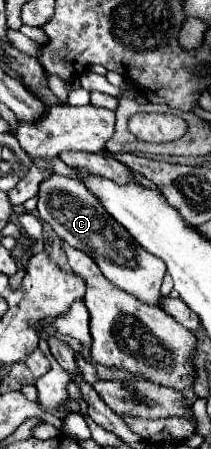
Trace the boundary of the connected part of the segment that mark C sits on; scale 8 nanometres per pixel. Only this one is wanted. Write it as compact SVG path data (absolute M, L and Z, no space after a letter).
M53 173L41 181L37 197L39 197L37 201L39 217L47 221L63 241L87 253L111 283L139 297L143 303L149 303L149 305L159 303L161 299L159 287L167 273L163 259L139 247L135 239L131 239L131 235L127 235L123 227L119 227L119 223L113 223L115 219L111 219L107 211L99 207L99 201L89 191L85 191L85 187L77 179Z

